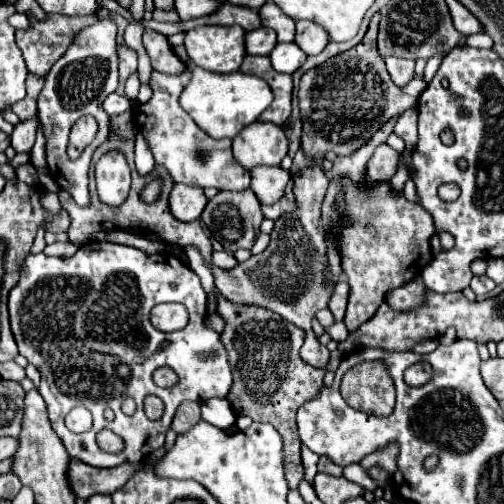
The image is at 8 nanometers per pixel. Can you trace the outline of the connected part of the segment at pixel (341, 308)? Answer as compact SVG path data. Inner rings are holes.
M342 275L342 277L338 279L338 283L336 283L334 291L332 291L330 303L328 303L328 309L332 311L332 315L334 315L334 319L336 319L336 321L342 321L342 319L344 319L346 303L348 303L348 291L350 291L348 281L346 281L346 277Z

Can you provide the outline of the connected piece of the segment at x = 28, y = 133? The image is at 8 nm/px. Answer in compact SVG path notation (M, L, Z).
M32 117L28 121L20 121L14 127L14 133L10 135L10 141L12 141L12 147L16 149L16 153L28 153L34 147L36 129L38 129L38 117Z

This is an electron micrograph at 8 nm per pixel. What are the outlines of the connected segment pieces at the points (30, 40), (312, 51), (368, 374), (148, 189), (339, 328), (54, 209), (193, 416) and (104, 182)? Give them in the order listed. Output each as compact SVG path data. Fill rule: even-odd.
M30 15L28 19L30 19L30 27L16 31L16 43L22 49L24 61L28 65L28 73L46 77L46 73L52 69L52 65L62 57L62 53L66 53L68 45L72 45L78 31L94 25L94 21L98 21L98 15L86 15L86 17L50 17L50 15L46 15L42 21L34 19Z
M298 21L296 23L296 45L302 47L306 55L318 55L330 43L328 33L314 21Z
M381 361L362 362L344 375L342 397L358 411L388 415L394 409L394 381Z
M160 179L150 181L150 183L142 189L142 193L140 193L142 201L146 201L146 203L154 203L154 201L160 197L160 189L162 189L162 181L160 181Z
M334 323L334 325L330 325L328 329L326 329L326 333L334 339L334 341L346 341L346 337L348 337L348 329L346 329L346 325L344 323Z
M44 189L44 193L42 193L42 207L53 214L58 213L62 209L62 205L58 201L58 195L48 191L48 189Z
M184 401L174 415L172 429L176 431L176 435L182 435L186 433L186 429L192 429L198 421L200 421L200 405L192 401Z
M112 151L97 162L95 179L98 196L104 203L120 205L128 197L130 169L120 153Z

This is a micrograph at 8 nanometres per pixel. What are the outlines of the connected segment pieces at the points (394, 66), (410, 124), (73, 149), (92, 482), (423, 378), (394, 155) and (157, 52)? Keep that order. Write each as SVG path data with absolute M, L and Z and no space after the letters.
M388 57L386 67L396 85L406 85L414 77L414 61L410 61L410 59Z
M408 109L408 111L404 111L398 117L398 123L394 127L394 133L400 135L406 141L406 147L408 149L414 149L414 145L418 141L416 125L418 125L418 109Z
M80 117L70 131L70 145L68 145L68 155L70 159L78 159L84 147L90 145L90 141L96 137L98 123L92 117Z
M80 461L70 463L68 469L68 479L70 479L70 487L76 493L76 497L88 499L96 493L108 493L112 495L114 491L118 491L120 487L126 485L126 481L138 473L138 469L144 467L144 461L140 463L126 463L114 469L94 469L90 465L84 465Z
M414 363L404 371L404 381L414 387L426 385L430 379L432 379L432 367L428 363Z
M386 143L378 145L374 149L374 155L368 161L368 177L370 177L370 181L390 181L392 175L396 173L396 169L398 169L398 161L400 161L398 151L388 147Z
M144 29L142 41L150 61L152 61L152 69L166 73L166 75L178 75L184 73L186 65L176 57L172 45L168 43L168 39L152 29Z

